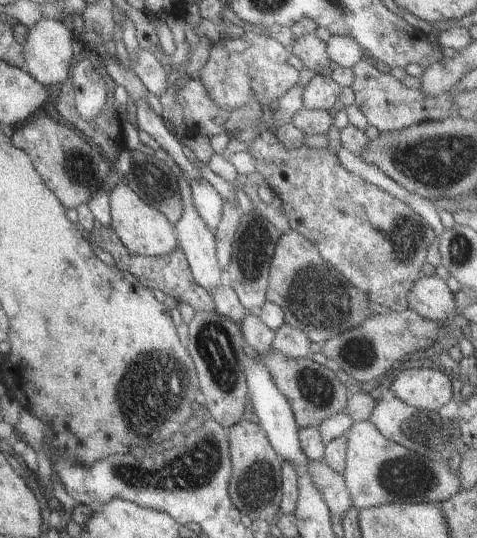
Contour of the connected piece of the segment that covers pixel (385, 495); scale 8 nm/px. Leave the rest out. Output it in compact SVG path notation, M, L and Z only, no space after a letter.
M369 419L354 422L346 439L346 469L342 477L352 505L358 509L386 503L443 502L460 493L458 470L452 470L448 461L439 455L422 456L386 439Z

